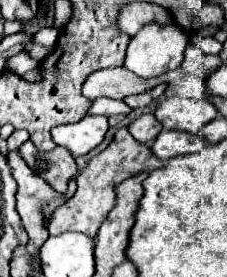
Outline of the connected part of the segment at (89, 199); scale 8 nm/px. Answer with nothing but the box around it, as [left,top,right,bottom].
[48,128,164,236]

